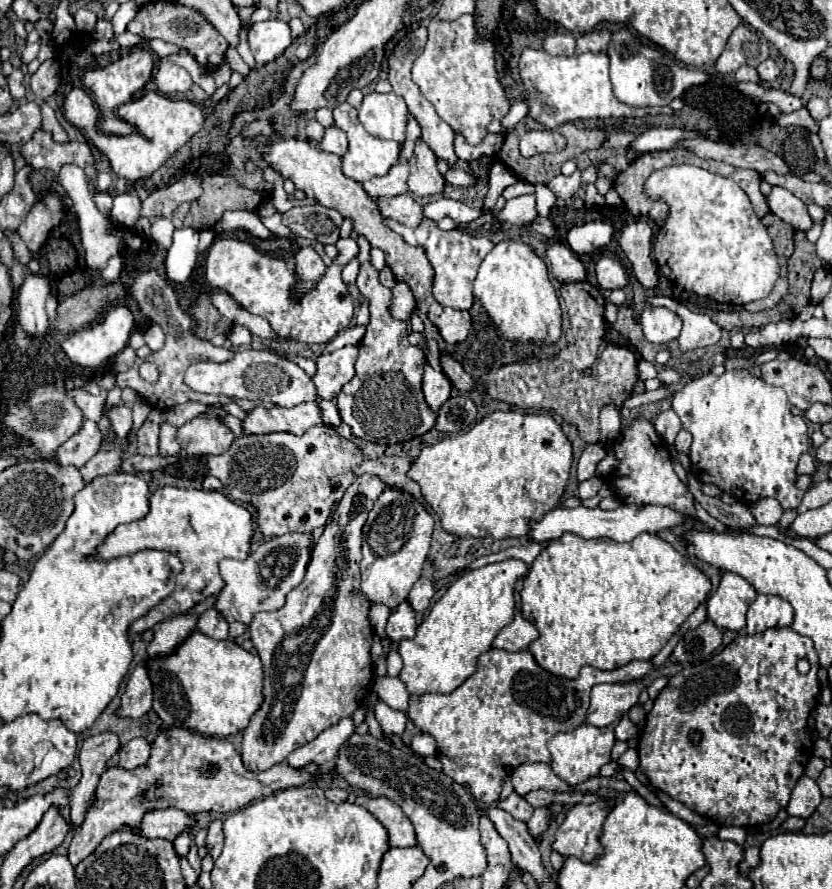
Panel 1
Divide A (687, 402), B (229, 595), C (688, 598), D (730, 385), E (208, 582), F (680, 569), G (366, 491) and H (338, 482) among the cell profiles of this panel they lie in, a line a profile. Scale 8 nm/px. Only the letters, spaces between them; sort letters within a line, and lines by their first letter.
A D
B
C F
E
G
H

